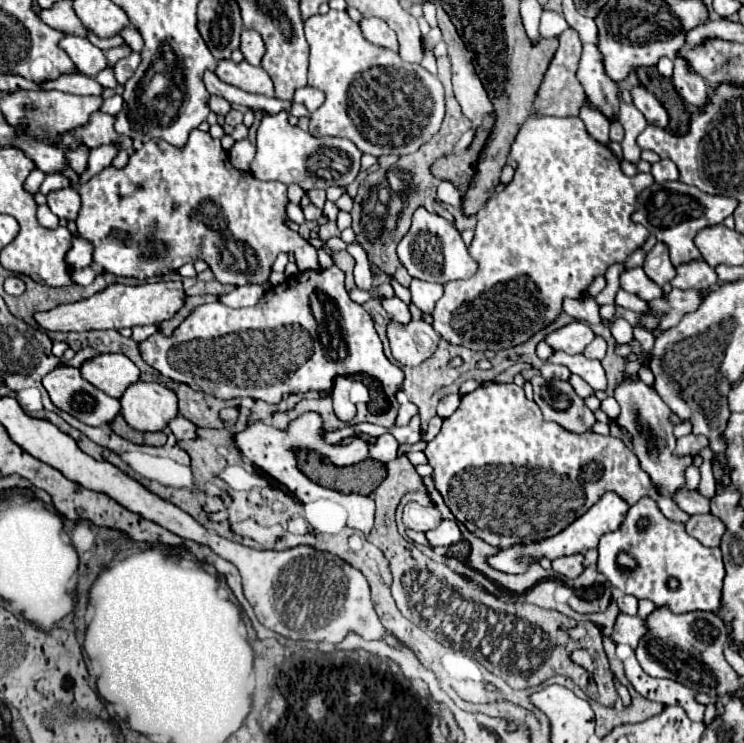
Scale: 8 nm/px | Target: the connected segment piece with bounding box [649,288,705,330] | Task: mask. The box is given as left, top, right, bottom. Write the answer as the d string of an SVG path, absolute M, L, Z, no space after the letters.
M673 288L665 300L657 298L653 302L649 302L649 308L653 312L665 314L663 320L659 322L659 330L667 330L669 326L675 326L685 314L697 310L703 296L705 296L705 290L695 290L695 288L677 290L677 288Z

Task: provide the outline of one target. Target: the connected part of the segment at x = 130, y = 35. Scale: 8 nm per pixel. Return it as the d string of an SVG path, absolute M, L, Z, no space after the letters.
M133 24L125 26L125 28L119 32L119 36L125 40L125 44L129 44L129 46L131 46L131 50L133 50L133 52L141 52L143 38L141 38L141 32L139 32Z

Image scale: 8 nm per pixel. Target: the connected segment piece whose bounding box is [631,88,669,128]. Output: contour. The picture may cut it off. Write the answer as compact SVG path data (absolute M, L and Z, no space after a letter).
M635 88L631 92L633 96L633 104L643 112L643 116L647 118L649 124L655 124L659 128L665 128L667 122L669 122L669 116L667 116L667 110L659 104L659 100L647 92L645 88Z

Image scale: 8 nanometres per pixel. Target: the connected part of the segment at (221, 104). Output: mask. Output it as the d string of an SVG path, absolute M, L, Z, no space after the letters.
M209 96L207 104L209 104L211 112L215 112L215 114L227 114L231 110L231 104L225 102L225 98L221 98L221 96Z

